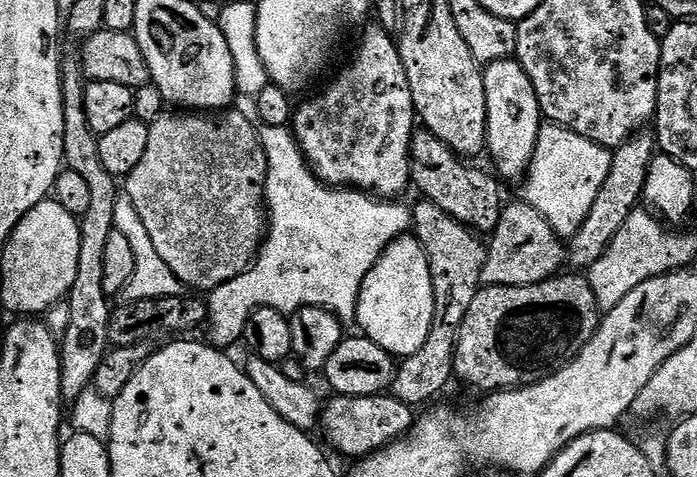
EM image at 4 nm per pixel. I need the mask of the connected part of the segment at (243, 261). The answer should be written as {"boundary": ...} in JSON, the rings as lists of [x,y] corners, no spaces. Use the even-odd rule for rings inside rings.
{"boundary":[[[165,110],[153,124],[148,125],[148,137],[146,138],[146,154],[142,154],[142,162],[134,166],[134,170],[126,177],[126,195],[130,202],[134,202],[134,210],[138,210],[138,218],[142,218],[142,226],[146,226],[146,234],[150,234],[150,242],[154,242],[154,250],[158,250],[158,258],[170,266],[174,278],[184,283],[185,289],[197,288],[200,294],[207,294],[230,282],[230,278],[238,278],[254,263],[256,253],[260,251],[260,245],[264,243],[264,237],[270,225],[270,217],[264,198],[264,187],[268,177],[268,163],[264,147],[260,141],[257,125],[251,119],[247,120],[240,112],[233,110],[221,110],[207,114],[181,114],[176,110]]]}

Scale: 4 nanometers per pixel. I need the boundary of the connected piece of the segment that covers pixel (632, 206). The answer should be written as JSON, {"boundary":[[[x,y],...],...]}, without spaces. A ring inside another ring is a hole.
{"boundary":[[[641,130],[636,133],[635,136],[632,137],[631,140],[628,141],[627,144],[619,144],[616,149],[612,152],[612,161],[610,162],[610,174],[606,178],[606,182],[602,182],[602,190],[598,190],[598,198],[594,200],[594,206],[586,222],[582,224],[580,229],[578,230],[578,234],[574,234],[571,238],[567,241],[566,244],[566,260],[567,263],[570,265],[573,264],[573,269],[576,270],[587,270],[594,266],[594,262],[598,262],[598,258],[602,258],[602,254],[606,254],[606,250],[610,246],[610,242],[614,242],[614,234],[618,234],[618,230],[622,230],[622,226],[626,222],[626,218],[630,218],[630,214],[632,212],[637,211],[641,207],[642,201],[644,200],[644,187],[646,186],[647,175],[650,171],[650,164],[654,161],[654,158],[658,155],[658,145],[656,143],[656,137],[653,135],[651,131],[648,130]]]}

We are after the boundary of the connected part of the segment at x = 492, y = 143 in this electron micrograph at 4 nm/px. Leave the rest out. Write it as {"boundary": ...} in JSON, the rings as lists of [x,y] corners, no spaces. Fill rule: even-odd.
{"boundary":[[[515,58],[499,60],[484,68],[486,86],[486,130],[488,131],[487,155],[496,163],[495,171],[501,181],[523,181],[534,158],[536,143],[542,127],[540,103],[534,86]]]}

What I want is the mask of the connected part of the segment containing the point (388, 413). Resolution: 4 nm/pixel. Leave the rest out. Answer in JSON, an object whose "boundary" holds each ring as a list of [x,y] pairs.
{"boundary":[[[380,393],[376,396],[337,396],[331,397],[331,401],[328,403],[328,401],[325,403],[325,406],[322,410],[322,426],[324,428],[324,434],[329,442],[329,444],[338,452],[344,454],[348,458],[354,458],[353,460],[361,460],[365,456],[370,456],[375,452],[379,452],[383,448],[387,448],[388,445],[392,444],[393,441],[397,439],[403,439],[408,432],[410,432],[415,425],[416,421],[416,414],[413,414],[415,412],[413,410],[413,407],[411,405],[408,405],[406,403],[403,403],[400,399],[396,398],[395,396],[391,394],[385,394]]]}

